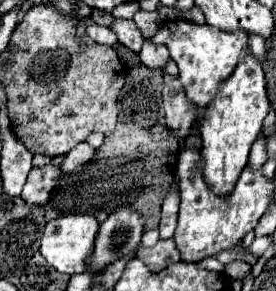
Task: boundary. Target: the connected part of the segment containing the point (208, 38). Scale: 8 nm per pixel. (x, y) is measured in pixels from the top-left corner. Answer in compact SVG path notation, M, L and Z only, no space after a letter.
M186 20L164 22L150 40L164 44L170 50L170 58L178 64L178 78L182 82L182 88L198 108L208 108L212 100L216 100L222 82L228 80L242 52L248 48L248 34L242 30L224 32L210 24L194 24Z

